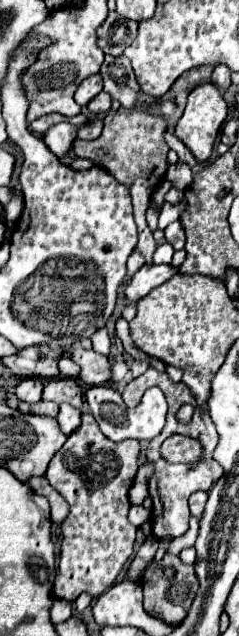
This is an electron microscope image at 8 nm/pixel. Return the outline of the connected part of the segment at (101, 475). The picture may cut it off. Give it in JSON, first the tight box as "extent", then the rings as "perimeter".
{"extent":[46,413,140,601],"perimeter":[[[90,413],[82,415],[82,425],[54,453],[46,479],[68,501],[70,513],[62,523],[62,547],[54,595],[76,601],[80,593],[98,597],[110,589],[132,555],[136,527],[128,521],[128,489],[138,469],[140,445],[134,439],[110,441]]]}

